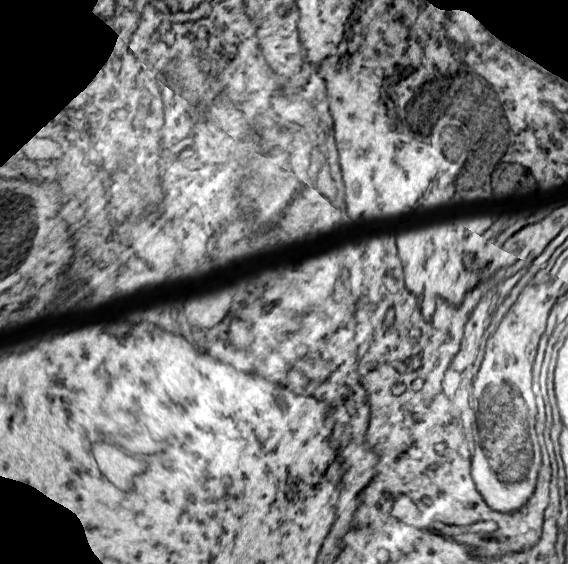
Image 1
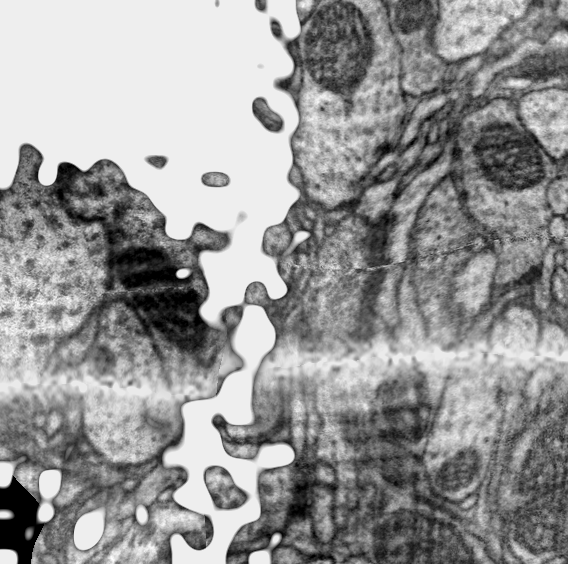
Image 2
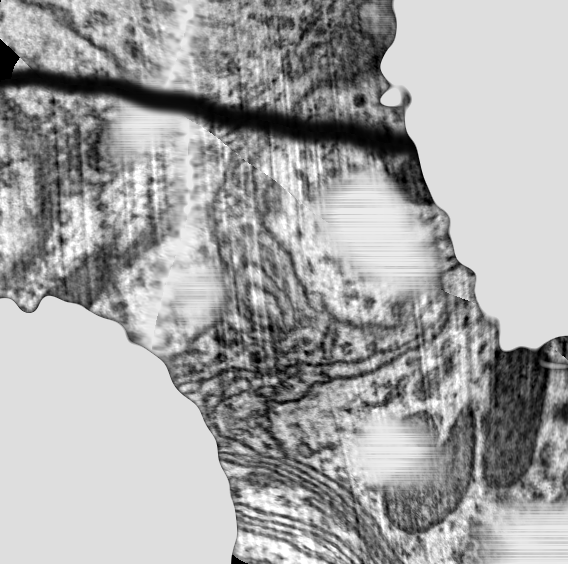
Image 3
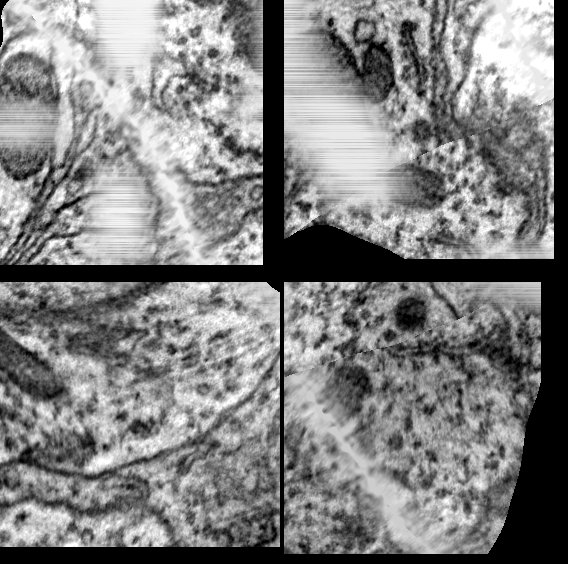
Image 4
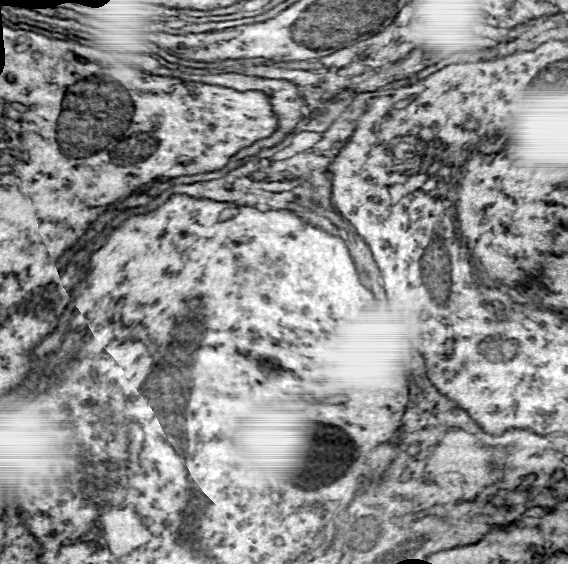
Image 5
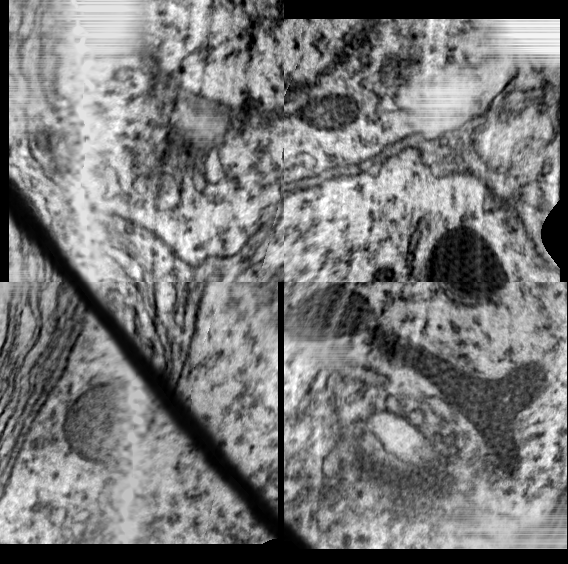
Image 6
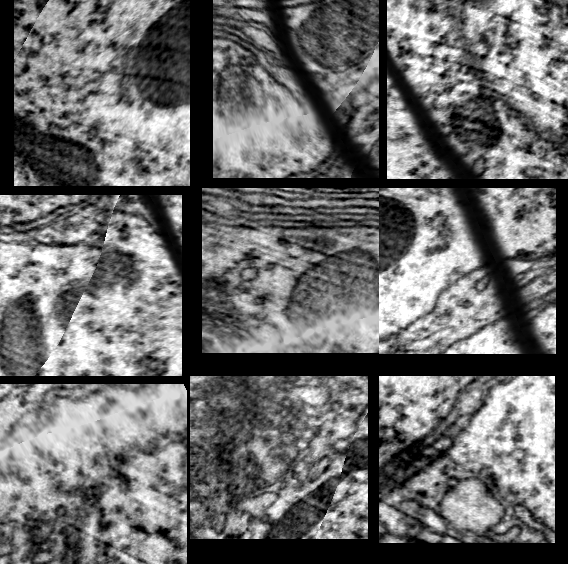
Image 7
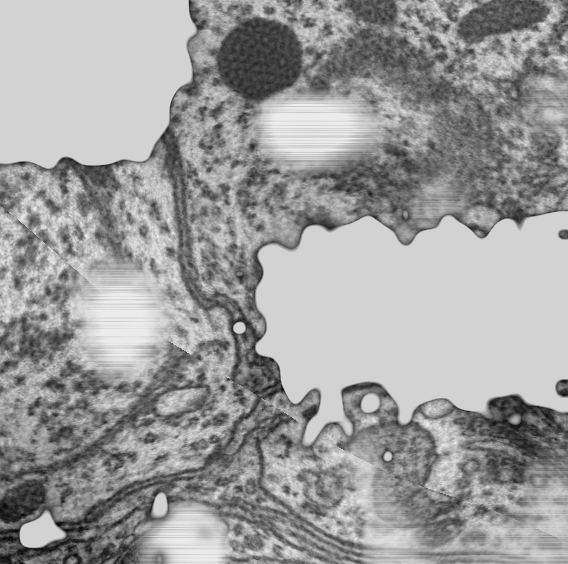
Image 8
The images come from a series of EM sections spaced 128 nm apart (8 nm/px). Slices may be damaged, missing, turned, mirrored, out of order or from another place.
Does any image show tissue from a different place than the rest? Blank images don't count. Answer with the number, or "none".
2

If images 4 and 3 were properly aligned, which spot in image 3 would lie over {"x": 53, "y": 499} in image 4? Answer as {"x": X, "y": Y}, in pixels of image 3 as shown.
{"x": 247, "y": 174}

